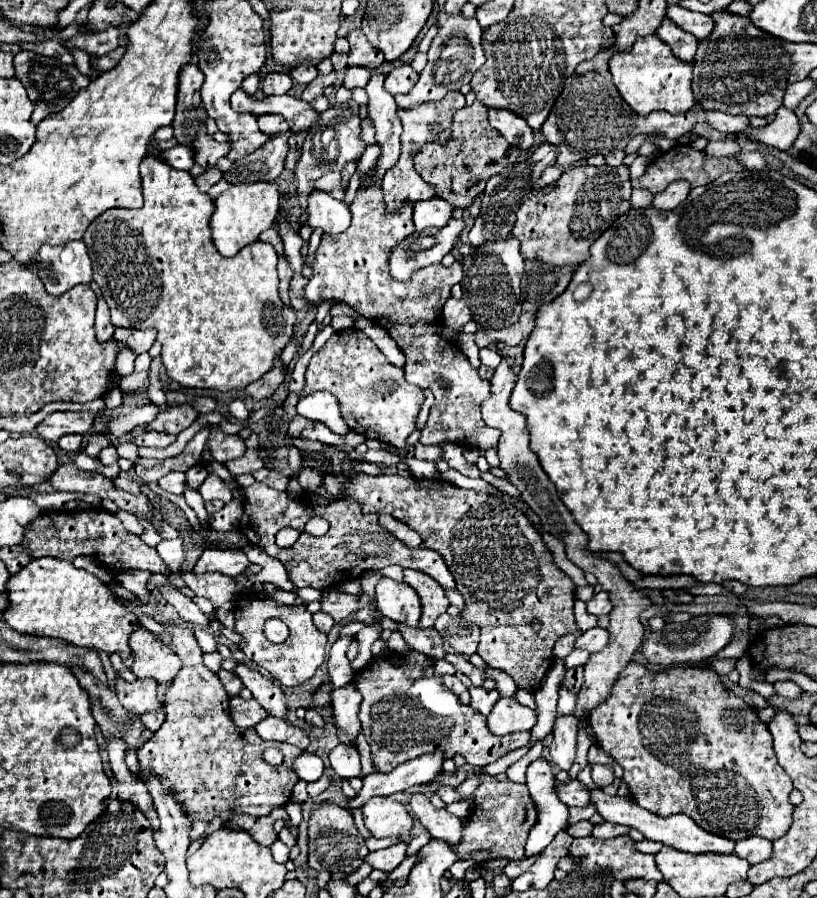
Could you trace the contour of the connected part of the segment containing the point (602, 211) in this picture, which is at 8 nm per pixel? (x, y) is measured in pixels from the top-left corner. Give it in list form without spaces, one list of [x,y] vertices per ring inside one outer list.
[[[572,166],[562,172],[554,188],[530,190],[516,212],[512,234],[520,240],[524,260],[540,260],[550,266],[580,266],[590,258],[590,244],[610,228],[614,218],[630,210],[628,166]]]

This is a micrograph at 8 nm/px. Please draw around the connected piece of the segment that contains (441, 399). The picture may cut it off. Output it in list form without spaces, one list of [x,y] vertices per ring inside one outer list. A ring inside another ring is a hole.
[[[378,66],[372,72],[370,82],[366,84],[368,92],[368,116],[376,126],[376,142],[382,148],[382,156],[374,170],[374,186],[366,190],[358,190],[350,212],[352,224],[348,230],[334,238],[322,238],[322,244],[316,252],[316,262],[312,266],[314,274],[304,290],[306,298],[318,306],[324,300],[346,302],[354,306],[360,314],[370,320],[376,320],[380,326],[388,330],[400,350],[406,354],[404,376],[410,384],[420,384],[422,388],[430,388],[436,404],[430,410],[428,422],[422,428],[420,442],[422,444],[442,444],[442,442],[456,442],[462,448],[480,448],[488,450],[498,444],[500,432],[484,424],[480,416],[480,404],[490,396],[490,382],[482,380],[478,370],[468,362],[468,358],[448,340],[438,336],[440,316],[436,308],[442,308],[444,302],[450,298],[450,288],[462,280],[462,264],[454,262],[450,268],[442,264],[426,266],[414,272],[410,282],[396,282],[390,278],[386,270],[388,252],[402,242],[406,236],[414,232],[412,222],[412,206],[404,206],[396,214],[386,214],[382,192],[380,192],[380,178],[382,174],[392,168],[400,156],[400,134],[402,124],[398,118],[398,106],[384,90],[384,66]],[[436,376],[442,376],[448,386],[440,388]]]

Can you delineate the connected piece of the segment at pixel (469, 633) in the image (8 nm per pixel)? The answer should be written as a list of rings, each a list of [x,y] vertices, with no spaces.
[[[442,614],[436,620],[434,628],[440,632],[446,646],[456,654],[470,656],[476,652],[476,646],[480,642],[480,628],[472,622],[466,622],[460,614],[458,616]]]

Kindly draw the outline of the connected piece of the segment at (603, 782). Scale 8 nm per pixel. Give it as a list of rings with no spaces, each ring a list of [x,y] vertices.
[[[592,764],[592,780],[604,788],[610,786],[614,782],[614,770],[612,766],[604,766],[604,764]]]

